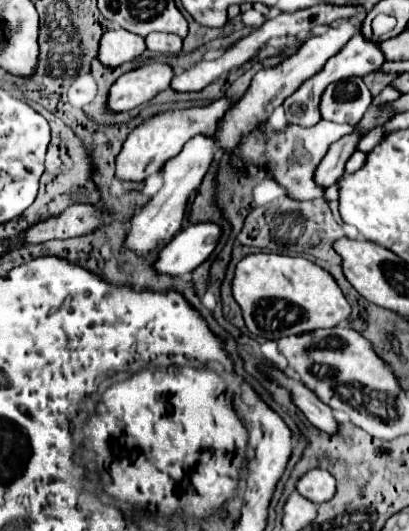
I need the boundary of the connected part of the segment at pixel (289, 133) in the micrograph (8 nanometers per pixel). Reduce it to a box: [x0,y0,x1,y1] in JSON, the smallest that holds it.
[233,121,357,199]

